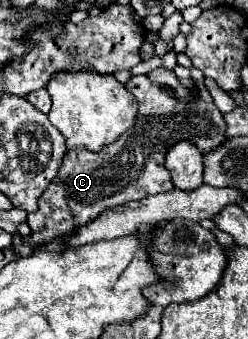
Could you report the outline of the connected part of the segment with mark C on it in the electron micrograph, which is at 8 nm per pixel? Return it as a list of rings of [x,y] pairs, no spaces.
[[[147,75],[131,77],[125,87],[135,95],[139,103],[137,125],[125,133],[125,137],[119,137],[113,145],[101,149],[101,153],[89,153],[85,149],[67,151],[57,177],[39,199],[39,209],[27,215],[31,235],[23,239],[25,245],[37,247],[45,241],[53,241],[81,225],[87,225],[105,209],[173,189],[173,185],[165,181],[163,159],[165,151],[175,141],[191,139],[203,153],[225,141],[223,115],[215,107],[207,89],[201,91],[199,101],[185,103],[161,91],[161,85],[149,81]]]

